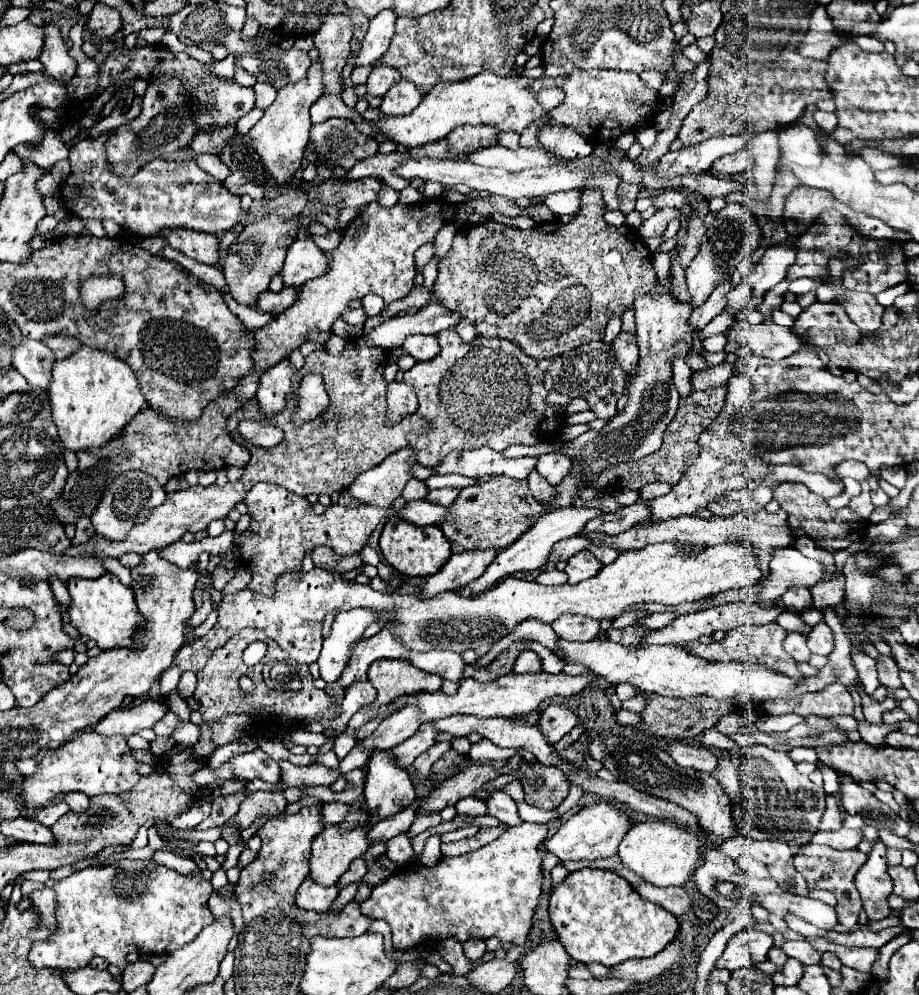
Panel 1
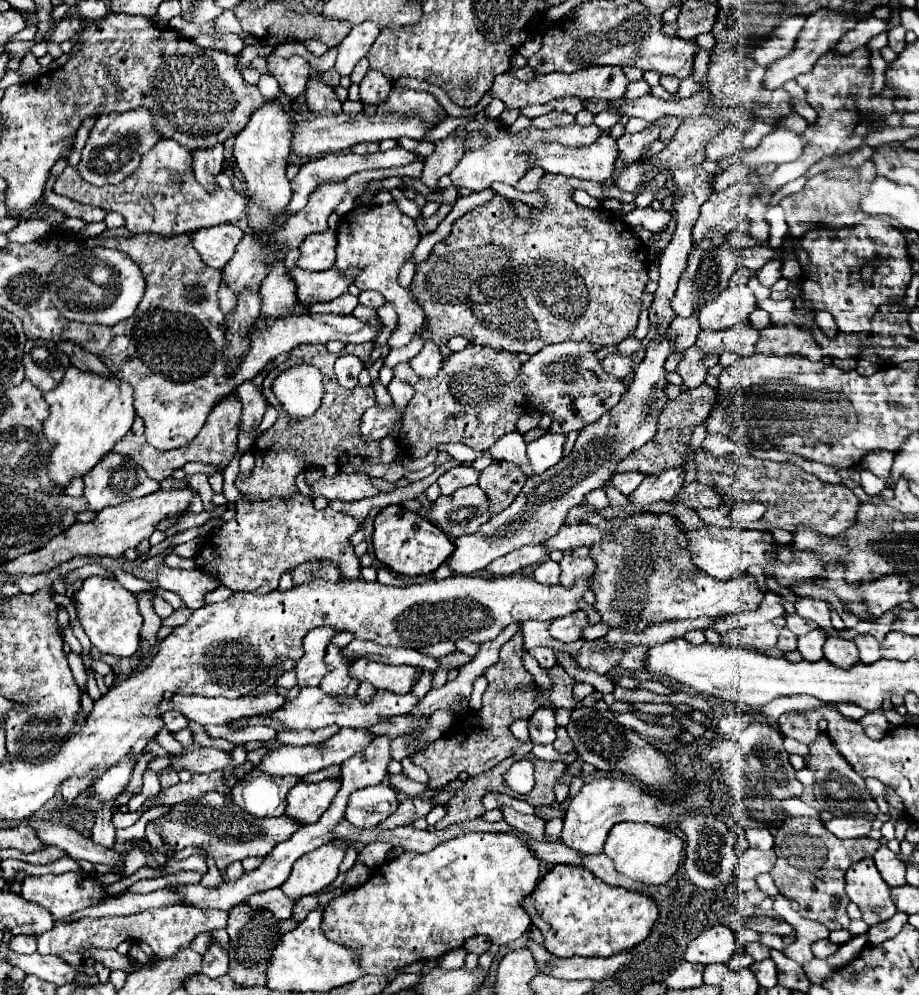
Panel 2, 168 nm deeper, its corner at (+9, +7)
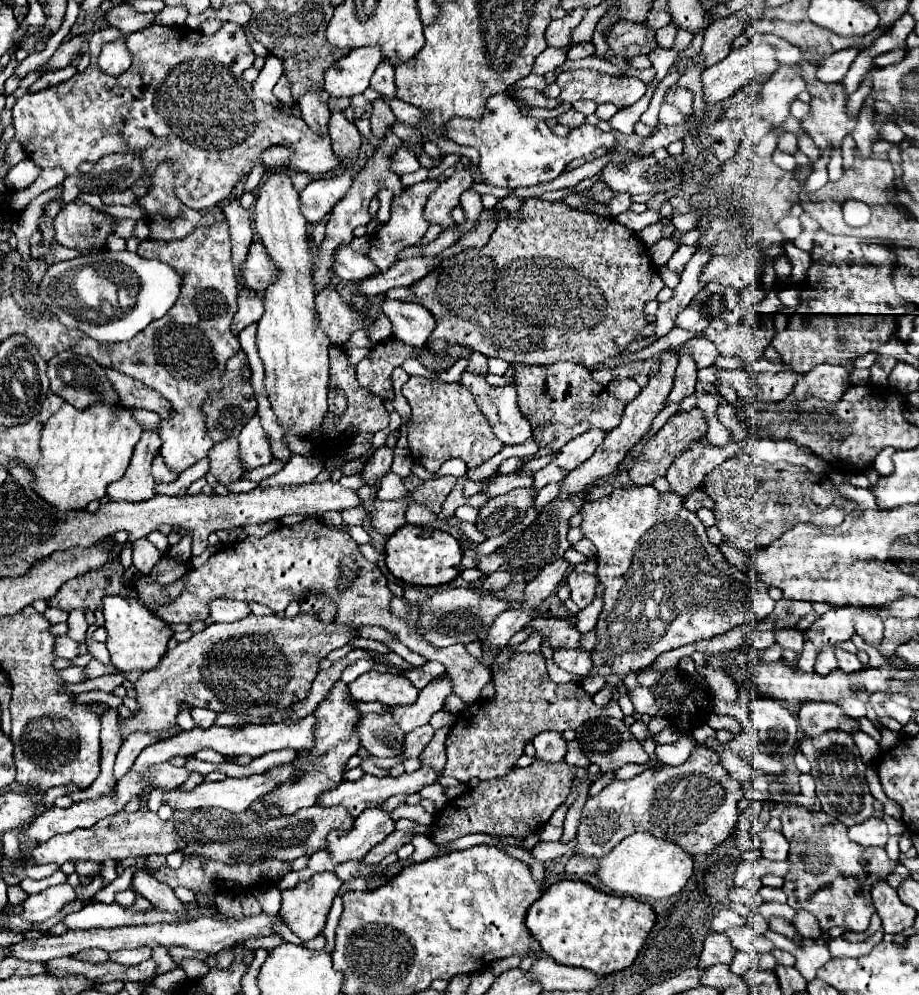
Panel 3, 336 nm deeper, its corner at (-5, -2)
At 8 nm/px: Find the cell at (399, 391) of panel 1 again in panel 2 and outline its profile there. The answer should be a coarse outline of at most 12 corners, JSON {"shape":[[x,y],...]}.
{"shape":[[368,408],[360,428],[364,442],[380,442],[400,410]]}

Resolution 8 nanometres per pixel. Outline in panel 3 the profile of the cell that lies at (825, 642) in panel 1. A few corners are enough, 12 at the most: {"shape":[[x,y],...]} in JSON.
{"shape":[[834,647],[818,653],[814,671],[820,675],[838,669]]}

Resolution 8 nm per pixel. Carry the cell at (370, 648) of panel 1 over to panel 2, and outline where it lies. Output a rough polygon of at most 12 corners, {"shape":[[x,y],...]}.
{"shape":[[330,644],[324,662],[330,670],[320,688],[326,694],[356,694],[350,662]]}

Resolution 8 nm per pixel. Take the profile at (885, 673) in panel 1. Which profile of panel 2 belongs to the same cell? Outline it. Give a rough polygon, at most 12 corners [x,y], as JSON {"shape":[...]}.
{"shape":[[856,636],[860,660],[876,662],[880,644],[872,636]]}

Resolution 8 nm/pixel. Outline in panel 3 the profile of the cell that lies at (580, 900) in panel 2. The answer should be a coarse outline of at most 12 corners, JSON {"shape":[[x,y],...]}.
{"shape":[[550,885],[526,927],[560,965],[632,965],[648,903]]}

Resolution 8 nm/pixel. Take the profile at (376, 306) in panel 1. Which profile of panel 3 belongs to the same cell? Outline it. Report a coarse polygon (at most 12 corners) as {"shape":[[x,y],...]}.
{"shape":[[382,301],[396,339],[424,347],[434,317],[426,307]]}

